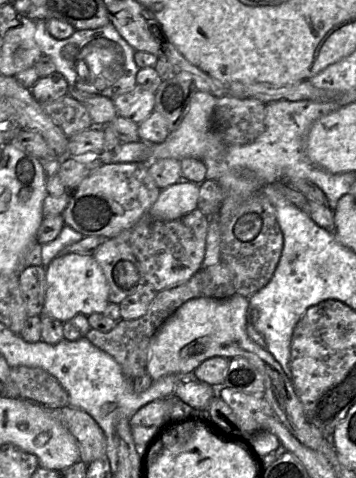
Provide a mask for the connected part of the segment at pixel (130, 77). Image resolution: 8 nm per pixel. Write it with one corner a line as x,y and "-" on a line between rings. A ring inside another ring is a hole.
36,21
34,39
41,52
48,55
68,83
68,94
84,102
92,95
102,95
111,100
134,88
139,67
134,60
135,49
110,23
97,29
75,30
66,39
52,37
45,21

